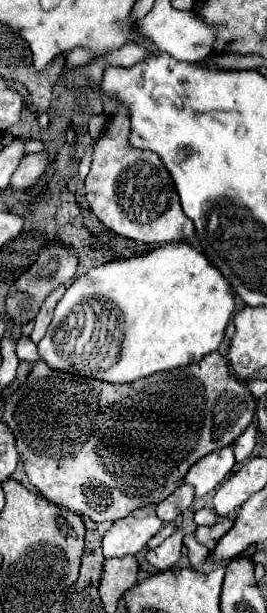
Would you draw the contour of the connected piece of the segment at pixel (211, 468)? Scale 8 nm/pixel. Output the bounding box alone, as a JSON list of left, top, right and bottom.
[184,446,236,496]

